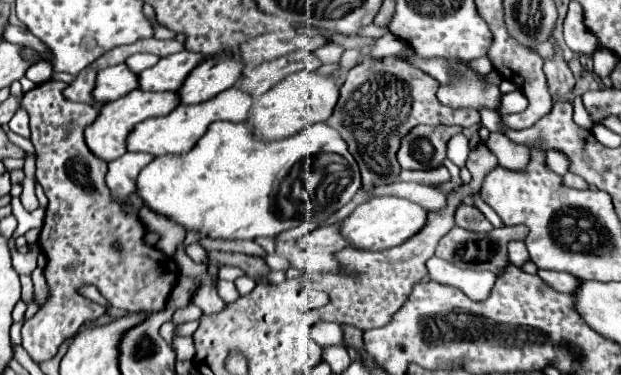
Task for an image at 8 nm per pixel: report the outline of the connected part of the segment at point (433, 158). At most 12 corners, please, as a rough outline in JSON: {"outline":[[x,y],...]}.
{"outline":[[418,125],[400,143],[402,169],[434,169],[462,127]]}

